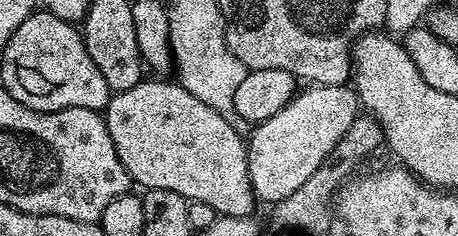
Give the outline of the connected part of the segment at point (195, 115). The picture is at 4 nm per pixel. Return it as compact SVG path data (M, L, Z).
M141 79L130 91L112 93L108 107L103 110L104 122L108 125L110 139L114 139L114 151L122 159L129 178L144 189L178 191L189 203L196 202L212 207L221 217L252 217L252 208L258 198L252 191L248 174L248 146L245 138L214 107L206 107L202 99L194 99L190 91L183 89L172 79Z

